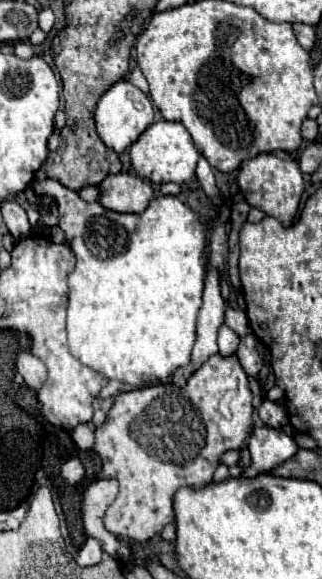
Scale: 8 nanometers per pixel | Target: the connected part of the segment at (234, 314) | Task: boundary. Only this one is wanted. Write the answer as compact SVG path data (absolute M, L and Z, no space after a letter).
M228 305L228 311L226 311L226 325L228 325L230 329L234 329L240 337L244 337L244 335L250 333L246 313L244 313L242 309L232 309L230 305Z

